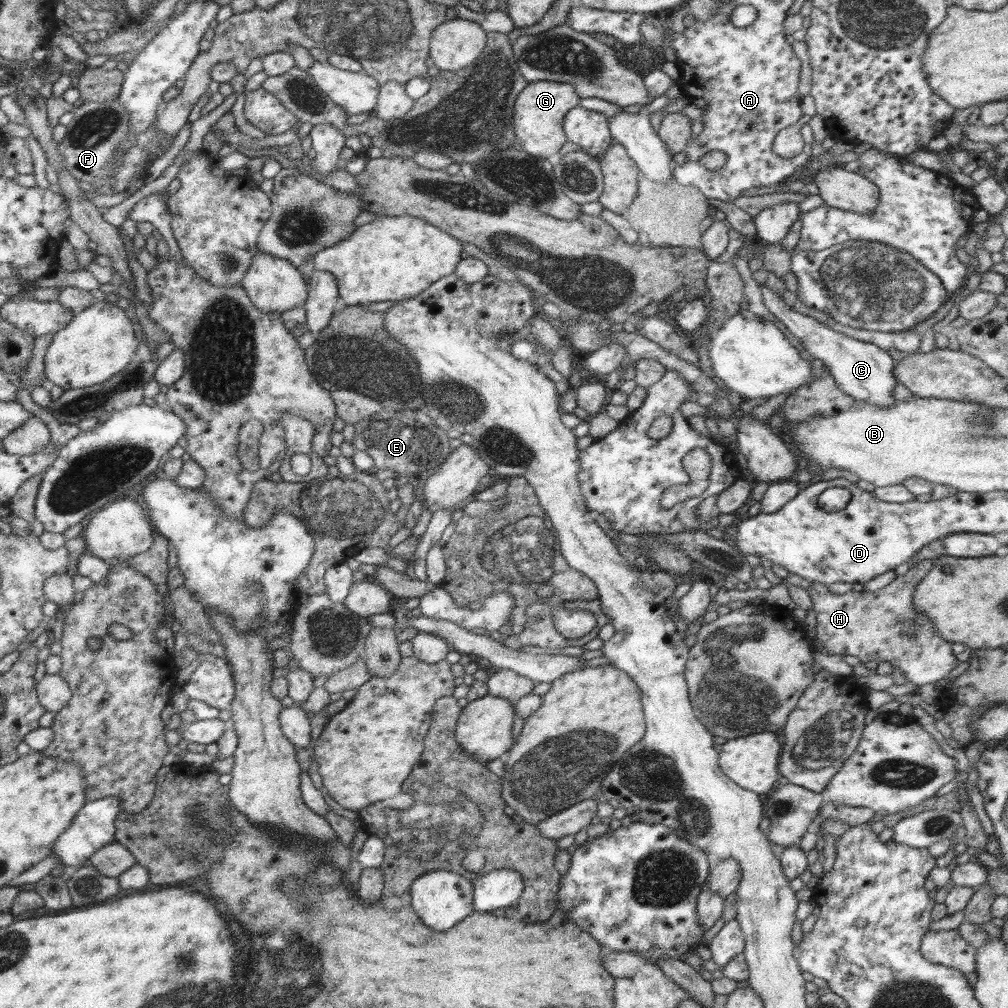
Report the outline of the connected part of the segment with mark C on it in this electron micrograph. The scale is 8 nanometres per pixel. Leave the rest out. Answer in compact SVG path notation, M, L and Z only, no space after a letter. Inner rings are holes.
M760 287L760 289L763 303L768 310L784 323L791 336L798 338L806 352L810 353L813 358L818 358L830 370L830 376L836 380L838 388L844 394L882 407L888 407L896 401L894 400L894 387L897 383L894 375L896 362L888 351L881 350L870 342L862 342L836 332L818 319L804 315L800 311L794 311L788 307L780 295L774 294L770 288Z

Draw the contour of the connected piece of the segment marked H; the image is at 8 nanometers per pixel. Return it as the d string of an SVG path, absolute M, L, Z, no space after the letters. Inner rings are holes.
M926 559L910 566L904 575L896 575L887 586L877 591L871 592L863 589L859 592L851 590L845 594L835 594L831 592L827 585L818 582L807 581L796 574L788 573L784 582L780 583L778 590L786 590L786 586L798 585L808 591L815 606L812 609L816 612L816 638L823 646L823 651L830 654L843 656L845 659L860 663L870 662L890 662L894 668L902 670L906 679L918 688L926 684L936 684L936 681L943 680L948 673L952 672L959 661L952 654L952 643L936 633L936 627L932 625L930 617L918 609L914 609L914 590L920 584L920 580L932 570L936 559Z

